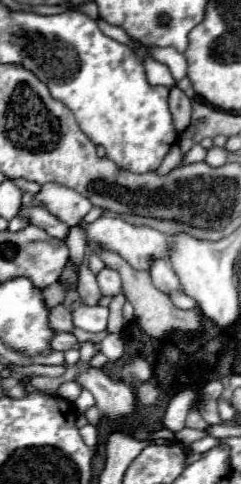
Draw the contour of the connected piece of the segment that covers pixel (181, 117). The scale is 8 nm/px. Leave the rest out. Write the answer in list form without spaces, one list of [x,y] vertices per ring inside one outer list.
[[[178,87],[170,89],[170,113],[174,119],[174,129],[178,135],[182,135],[188,127],[190,127],[190,99],[184,95],[184,91],[180,91]]]

